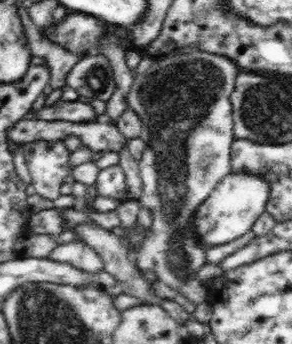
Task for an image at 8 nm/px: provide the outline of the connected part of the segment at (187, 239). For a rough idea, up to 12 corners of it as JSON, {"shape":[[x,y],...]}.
{"shape":[[226,54],[154,62],[126,94],[146,142],[136,266],[195,305],[193,210],[230,175]]}

